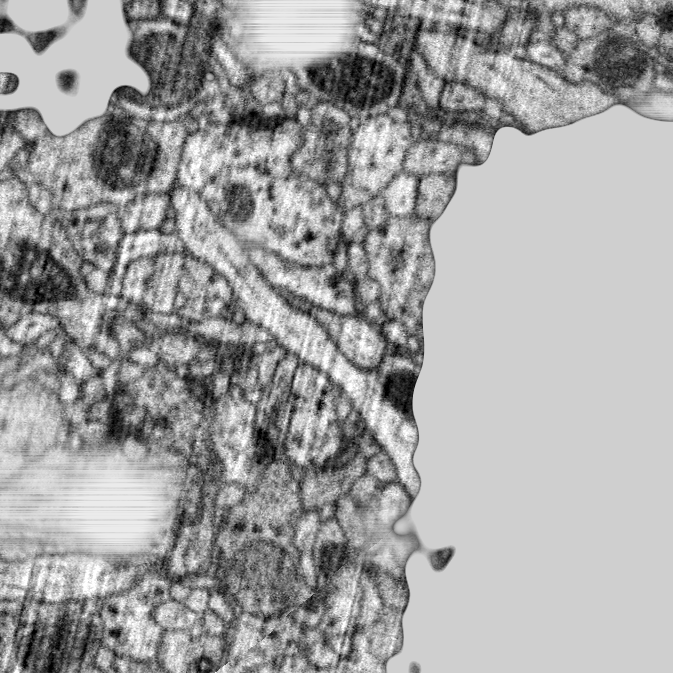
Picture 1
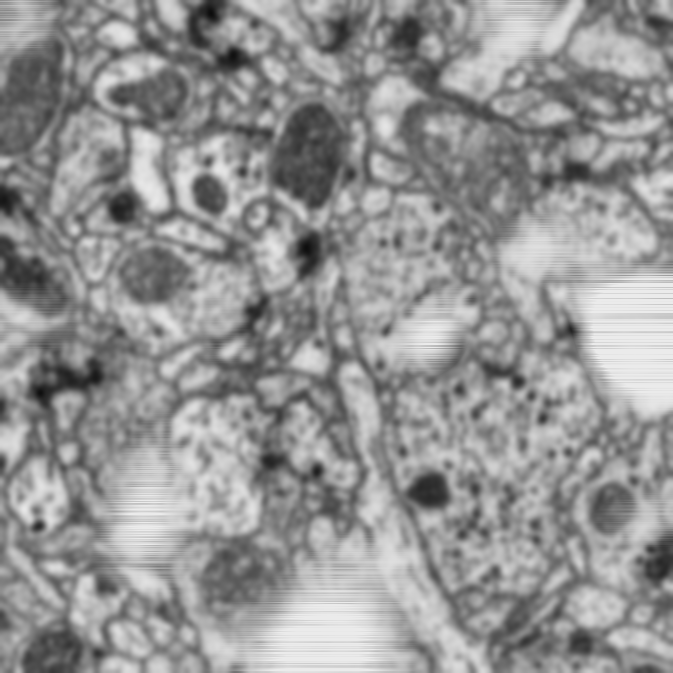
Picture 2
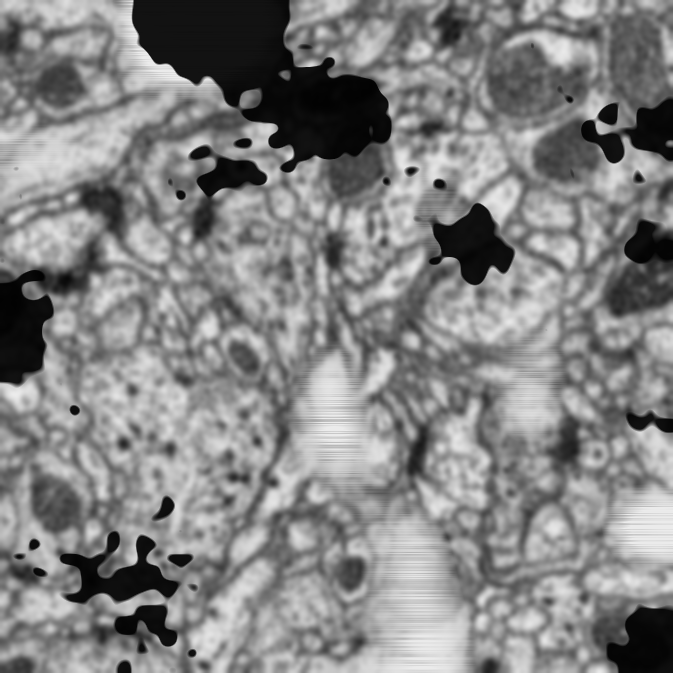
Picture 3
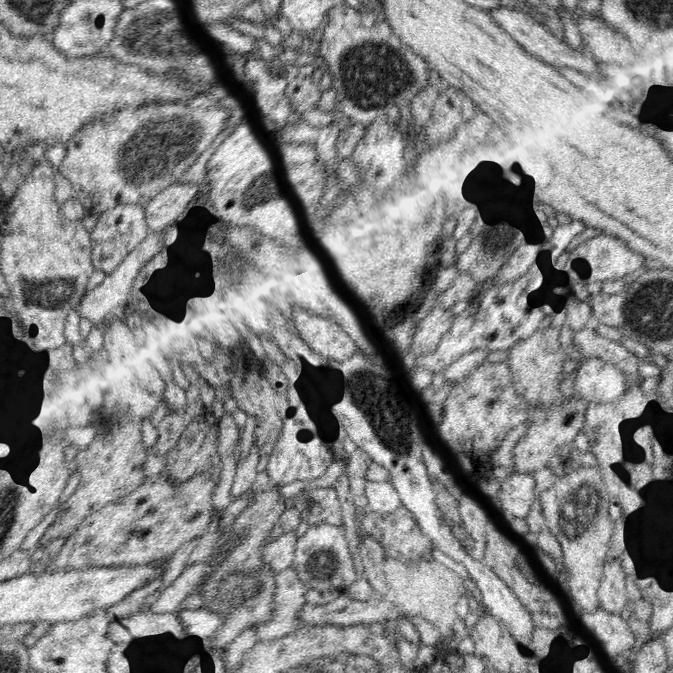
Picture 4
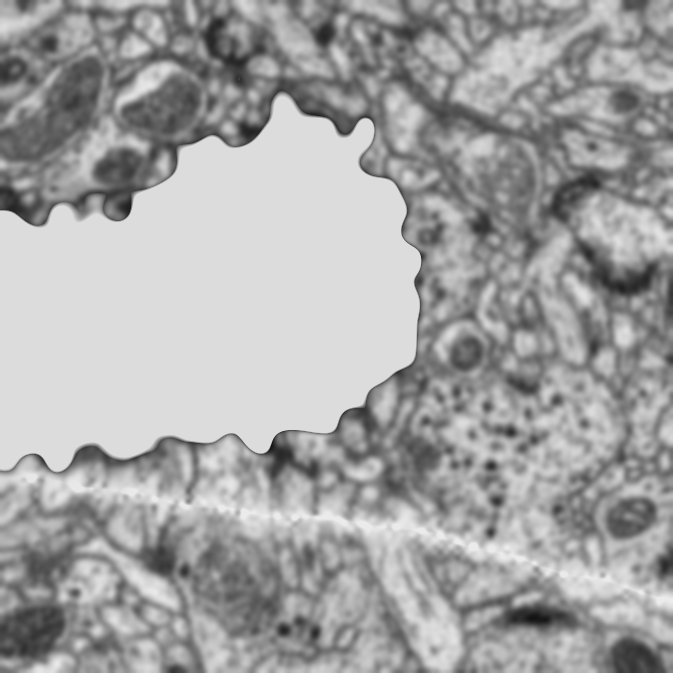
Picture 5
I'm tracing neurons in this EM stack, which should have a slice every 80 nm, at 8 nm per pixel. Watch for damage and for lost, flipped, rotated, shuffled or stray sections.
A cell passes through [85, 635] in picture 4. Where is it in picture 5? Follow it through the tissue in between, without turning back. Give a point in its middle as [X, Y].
[88, 581]

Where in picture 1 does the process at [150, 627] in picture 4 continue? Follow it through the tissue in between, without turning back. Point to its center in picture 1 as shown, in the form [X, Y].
[169, 616]

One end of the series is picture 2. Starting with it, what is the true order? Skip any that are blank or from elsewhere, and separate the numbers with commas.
2, 5, 3, 1, 4

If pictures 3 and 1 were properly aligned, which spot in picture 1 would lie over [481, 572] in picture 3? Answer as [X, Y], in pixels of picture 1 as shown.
[210, 567]

